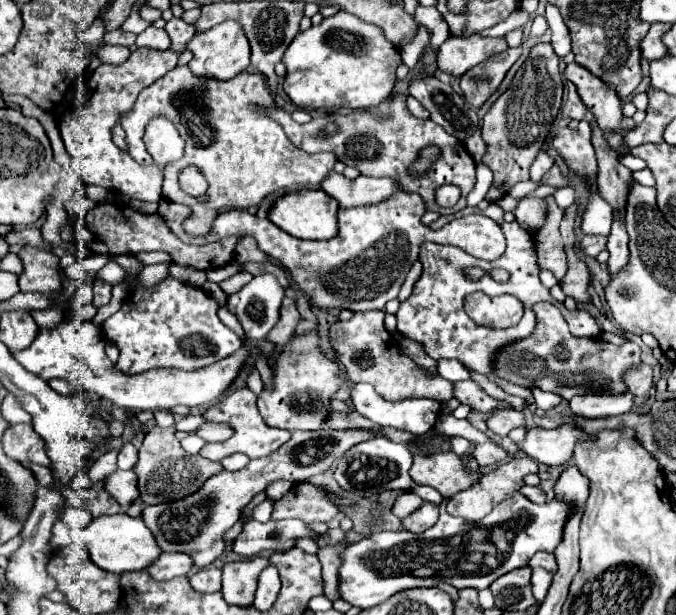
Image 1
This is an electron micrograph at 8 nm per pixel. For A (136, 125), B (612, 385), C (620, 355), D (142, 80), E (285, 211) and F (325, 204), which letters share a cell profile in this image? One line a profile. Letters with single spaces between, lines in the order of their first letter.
A
B C
D
E F

